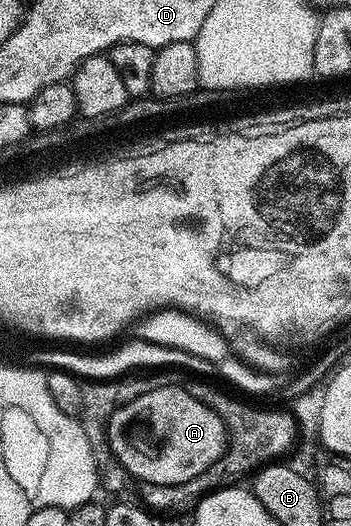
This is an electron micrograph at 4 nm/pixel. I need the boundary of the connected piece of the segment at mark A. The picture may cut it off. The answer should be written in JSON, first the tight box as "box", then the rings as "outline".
{"box":[107,386,225,484],"outline":[[[163,386],[141,394],[109,416],[107,441],[114,458],[141,484],[179,484],[203,474],[225,453],[225,421],[215,409],[193,398],[183,386]]]}

